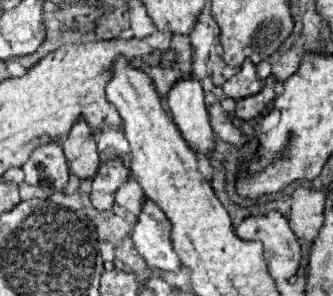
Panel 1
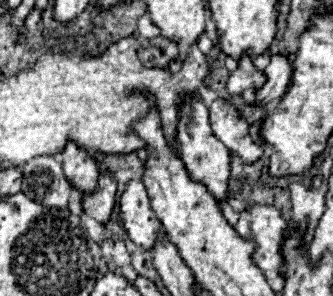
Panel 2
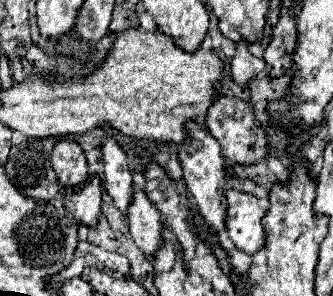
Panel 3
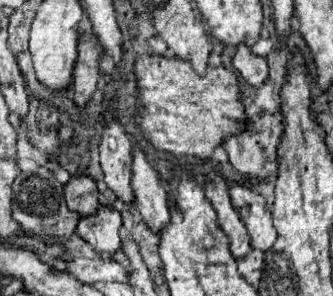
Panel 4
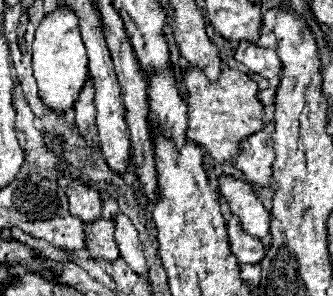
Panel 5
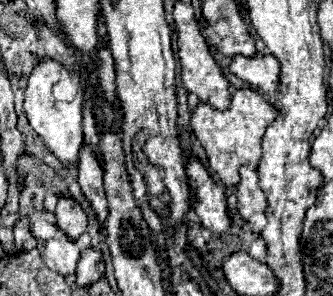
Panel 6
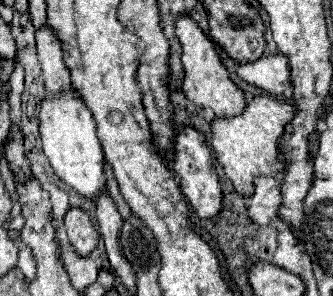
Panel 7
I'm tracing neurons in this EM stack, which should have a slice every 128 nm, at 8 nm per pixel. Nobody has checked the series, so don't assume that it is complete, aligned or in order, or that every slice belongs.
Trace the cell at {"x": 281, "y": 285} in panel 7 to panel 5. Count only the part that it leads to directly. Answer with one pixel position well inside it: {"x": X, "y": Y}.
{"x": 248, "y": 250}

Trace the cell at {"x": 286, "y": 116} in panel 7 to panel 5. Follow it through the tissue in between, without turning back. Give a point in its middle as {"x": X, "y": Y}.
{"x": 224, "y": 114}

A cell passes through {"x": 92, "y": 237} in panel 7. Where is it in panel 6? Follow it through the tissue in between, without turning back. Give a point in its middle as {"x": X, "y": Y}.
{"x": 72, "y": 219}

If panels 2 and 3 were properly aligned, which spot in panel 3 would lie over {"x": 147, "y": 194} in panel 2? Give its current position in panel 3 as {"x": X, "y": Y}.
{"x": 137, "y": 181}

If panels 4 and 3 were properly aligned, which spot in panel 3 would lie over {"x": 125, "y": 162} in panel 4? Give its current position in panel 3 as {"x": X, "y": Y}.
{"x": 116, "y": 147}

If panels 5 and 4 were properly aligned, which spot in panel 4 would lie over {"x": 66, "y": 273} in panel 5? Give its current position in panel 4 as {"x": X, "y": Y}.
{"x": 64, "y": 277}

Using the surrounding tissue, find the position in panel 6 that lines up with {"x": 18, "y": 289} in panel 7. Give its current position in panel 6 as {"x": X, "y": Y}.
{"x": 6, "y": 284}

